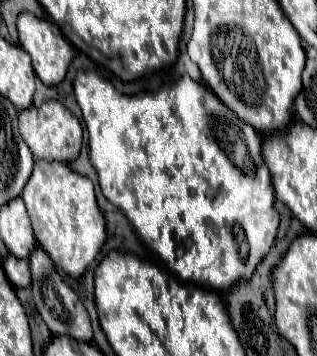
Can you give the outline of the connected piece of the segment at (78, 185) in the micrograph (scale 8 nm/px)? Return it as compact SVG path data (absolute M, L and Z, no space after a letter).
M37 160L33 174L29 178L29 182L23 188L21 194L25 206L27 206L27 214L31 218L31 226L33 226L33 234L37 238L37 244L49 252L55 268L61 268L63 272L67 272L71 278L79 278L85 274L85 270L89 268L89 264L93 262L93 258L99 254L101 246L107 240L107 228L105 228L105 218L103 212L97 206L95 200L95 192L93 192L93 184L87 176L73 172L67 164L63 162L47 162L47 160Z

